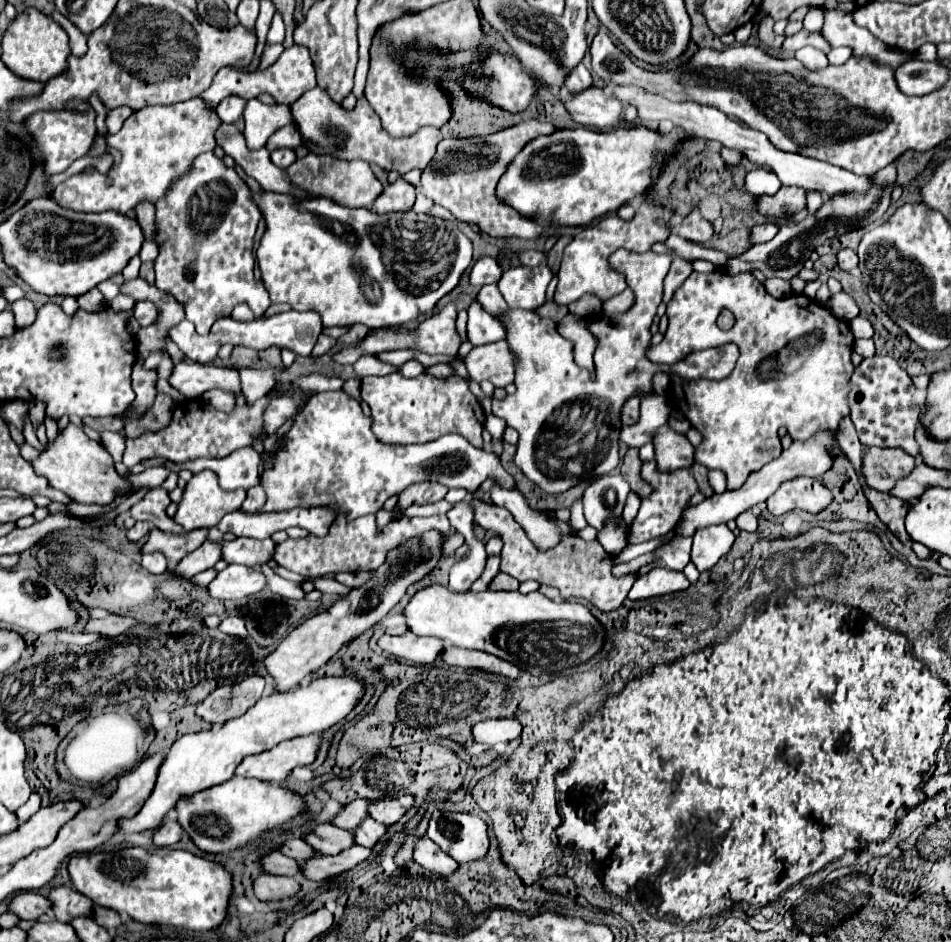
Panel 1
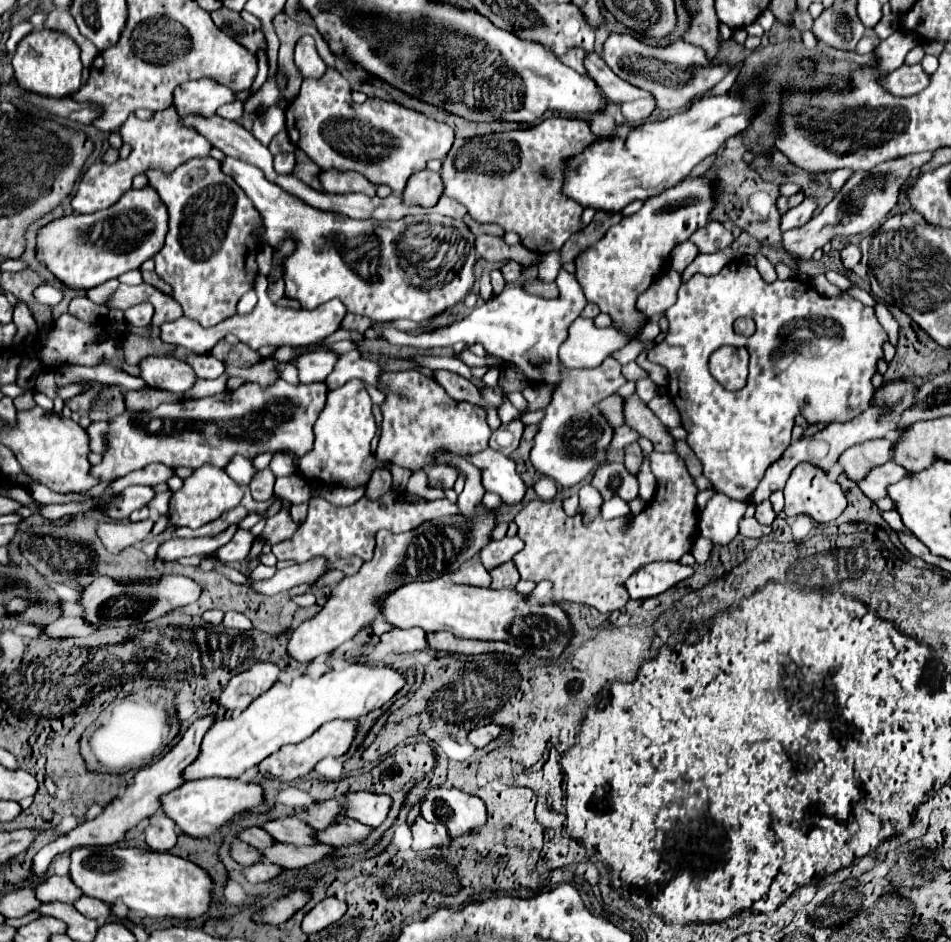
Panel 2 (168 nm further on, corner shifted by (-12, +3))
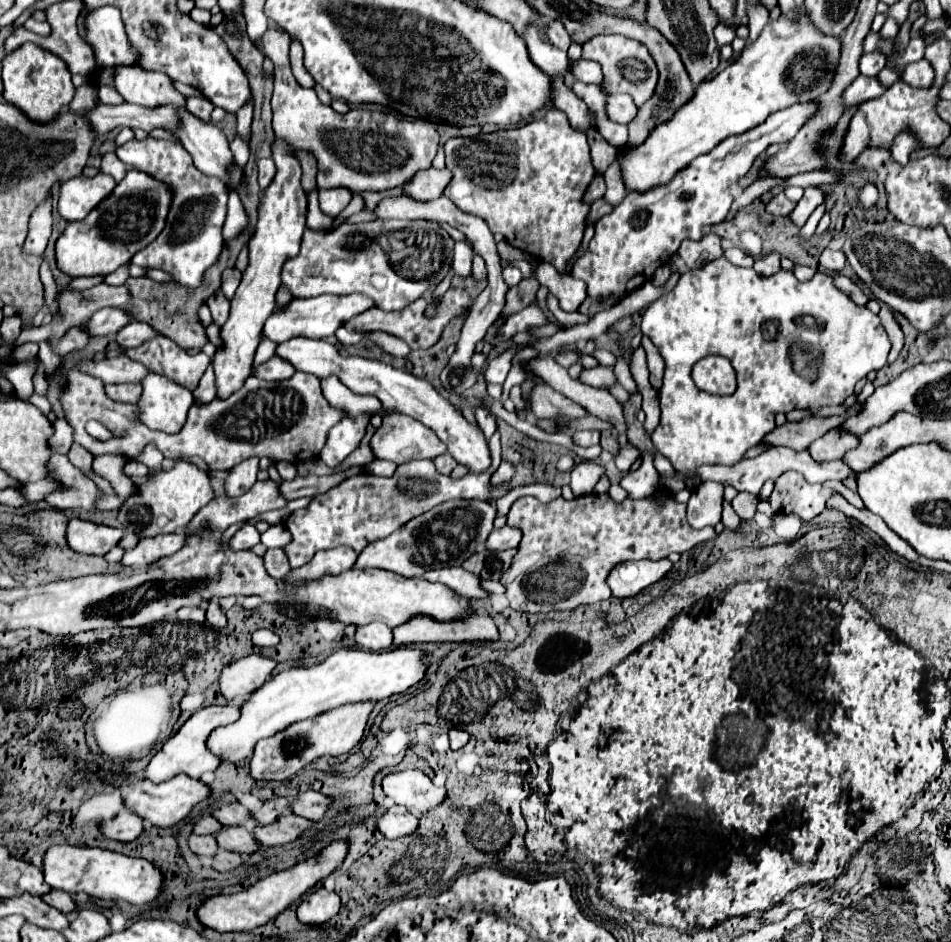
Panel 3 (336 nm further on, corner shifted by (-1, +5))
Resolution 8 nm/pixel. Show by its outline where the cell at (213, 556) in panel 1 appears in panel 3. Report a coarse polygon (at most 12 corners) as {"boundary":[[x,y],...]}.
{"boundary":[[245,525],[231,539],[231,549],[251,549],[259,543],[255,525]]}

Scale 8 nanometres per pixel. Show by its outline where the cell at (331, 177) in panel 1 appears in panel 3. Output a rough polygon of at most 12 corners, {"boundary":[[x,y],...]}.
{"boundary":[[349,189],[319,191],[319,209],[337,217],[351,201]]}

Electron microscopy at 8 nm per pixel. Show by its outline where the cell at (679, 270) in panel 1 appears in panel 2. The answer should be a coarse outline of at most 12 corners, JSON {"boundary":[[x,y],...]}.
{"boundary":[[670,267],[640,293],[636,309],[662,315],[676,303],[682,273]]}

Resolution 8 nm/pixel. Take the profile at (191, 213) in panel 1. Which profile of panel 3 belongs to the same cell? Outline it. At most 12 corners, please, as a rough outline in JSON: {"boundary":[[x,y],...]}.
{"boundary":[[179,143],[117,147],[173,187],[165,229],[131,261],[199,287],[219,259],[227,185]]}

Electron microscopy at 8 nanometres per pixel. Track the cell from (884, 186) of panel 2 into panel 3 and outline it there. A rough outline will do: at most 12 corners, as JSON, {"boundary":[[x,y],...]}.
{"boundary":[[865,185],[859,193],[859,203],[865,209],[877,203],[875,185]]}

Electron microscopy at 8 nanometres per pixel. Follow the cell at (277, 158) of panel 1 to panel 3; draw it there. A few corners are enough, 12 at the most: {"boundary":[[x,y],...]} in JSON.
{"boundary":[[259,159],[259,187],[267,189],[275,175],[271,159]]}

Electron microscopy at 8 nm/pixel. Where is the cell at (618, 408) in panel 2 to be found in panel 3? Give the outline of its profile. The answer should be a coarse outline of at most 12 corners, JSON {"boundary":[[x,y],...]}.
{"boundary":[[537,381],[529,403],[539,419],[585,417],[585,409]]}

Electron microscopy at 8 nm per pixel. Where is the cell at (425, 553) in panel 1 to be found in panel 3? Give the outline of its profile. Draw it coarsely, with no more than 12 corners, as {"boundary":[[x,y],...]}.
{"boundary":[[447,501],[367,545],[355,569],[421,577],[485,547],[497,509]]}

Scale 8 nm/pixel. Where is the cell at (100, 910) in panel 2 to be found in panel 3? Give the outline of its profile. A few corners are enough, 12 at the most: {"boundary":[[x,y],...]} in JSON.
{"boundary":[[51,889],[41,897],[61,913],[75,911],[69,893]]}

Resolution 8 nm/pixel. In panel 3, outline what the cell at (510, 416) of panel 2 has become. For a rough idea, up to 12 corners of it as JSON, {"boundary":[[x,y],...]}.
{"boundary":[[514,345],[507,353],[489,361],[485,381],[503,385],[515,351]]}

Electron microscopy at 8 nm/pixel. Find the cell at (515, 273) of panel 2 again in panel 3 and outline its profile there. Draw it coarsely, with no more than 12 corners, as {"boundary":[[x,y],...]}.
{"boundary":[[513,265],[503,269],[505,283],[509,287],[519,285],[521,271]]}

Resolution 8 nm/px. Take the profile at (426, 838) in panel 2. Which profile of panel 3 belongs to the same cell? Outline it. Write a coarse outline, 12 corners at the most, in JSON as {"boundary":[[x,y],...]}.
{"boundary":[[393,805],[377,819],[387,839],[411,835],[419,819]]}

